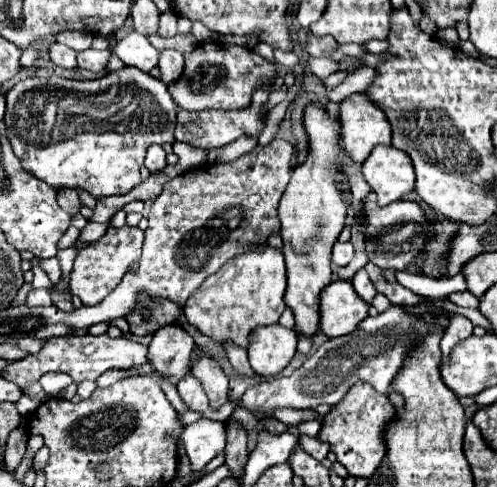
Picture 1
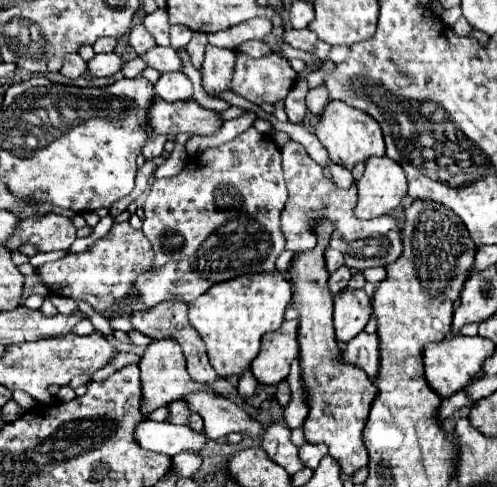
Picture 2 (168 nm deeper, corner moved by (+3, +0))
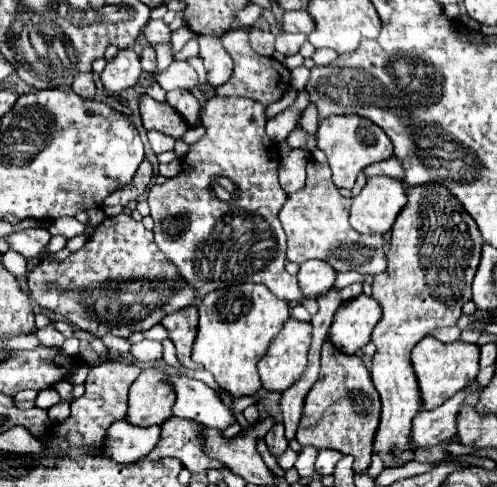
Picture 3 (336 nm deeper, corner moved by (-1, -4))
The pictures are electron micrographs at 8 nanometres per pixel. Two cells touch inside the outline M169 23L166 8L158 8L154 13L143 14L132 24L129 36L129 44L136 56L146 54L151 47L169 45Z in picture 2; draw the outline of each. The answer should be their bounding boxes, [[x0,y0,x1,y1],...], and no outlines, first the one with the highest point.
[[141,8,172,47],[129,18,156,56]]

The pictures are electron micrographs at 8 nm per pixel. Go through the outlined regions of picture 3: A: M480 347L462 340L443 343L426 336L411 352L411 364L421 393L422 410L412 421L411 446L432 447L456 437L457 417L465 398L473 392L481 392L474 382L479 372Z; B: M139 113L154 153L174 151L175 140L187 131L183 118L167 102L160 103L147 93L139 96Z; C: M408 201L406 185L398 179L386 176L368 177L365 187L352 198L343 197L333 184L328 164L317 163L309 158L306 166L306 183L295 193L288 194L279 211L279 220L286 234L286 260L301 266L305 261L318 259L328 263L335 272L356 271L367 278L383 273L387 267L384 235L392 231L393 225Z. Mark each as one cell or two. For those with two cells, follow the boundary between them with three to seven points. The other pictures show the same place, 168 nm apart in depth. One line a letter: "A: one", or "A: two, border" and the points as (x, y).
A: two, border (473, 382), (453, 394), (439, 406), (422, 410)
B: two, border (148, 132), (151, 129), (159, 130), (175, 139)
C: two, border (352, 198), (348, 223), (360, 233), (378, 233), (382, 236)

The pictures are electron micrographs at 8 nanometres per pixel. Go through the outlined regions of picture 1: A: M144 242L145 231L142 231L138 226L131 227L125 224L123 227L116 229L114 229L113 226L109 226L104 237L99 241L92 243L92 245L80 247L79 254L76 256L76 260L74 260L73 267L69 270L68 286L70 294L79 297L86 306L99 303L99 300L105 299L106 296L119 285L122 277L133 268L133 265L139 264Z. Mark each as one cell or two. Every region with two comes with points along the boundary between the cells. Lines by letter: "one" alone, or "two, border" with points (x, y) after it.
A: one

